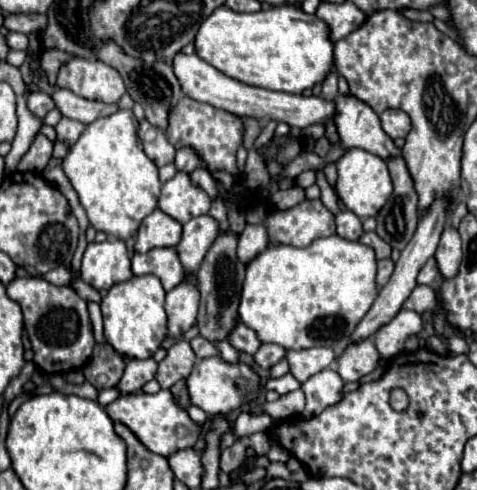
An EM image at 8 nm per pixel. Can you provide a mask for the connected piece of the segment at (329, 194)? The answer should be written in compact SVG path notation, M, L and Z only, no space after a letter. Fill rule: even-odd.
M319 169L317 171L317 185L319 185L319 189L321 189L321 201L323 201L323 205L331 211L331 213L339 213L339 207L337 207L337 197L335 197L335 193L333 193L333 189L331 189L331 185L327 183L327 179L325 179L325 173L323 173L323 169Z

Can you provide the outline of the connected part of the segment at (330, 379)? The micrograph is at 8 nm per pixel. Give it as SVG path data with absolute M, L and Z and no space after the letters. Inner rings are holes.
M323 369L317 375L313 375L307 383L301 387L307 397L307 405L301 411L303 419L311 419L325 411L327 407L337 405L343 399L343 379L339 379L339 373L333 369Z

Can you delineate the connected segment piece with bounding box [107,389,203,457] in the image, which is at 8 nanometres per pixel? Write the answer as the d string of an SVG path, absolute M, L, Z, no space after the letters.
M163 389L155 395L147 395L147 393L121 395L115 403L111 403L107 407L107 413L113 421L121 421L123 425L127 425L151 453L157 453L157 455L163 455L163 457L169 457L175 451L193 447L197 443L201 431L203 431L201 425L191 421L191 417L175 401L171 391L163 391Z

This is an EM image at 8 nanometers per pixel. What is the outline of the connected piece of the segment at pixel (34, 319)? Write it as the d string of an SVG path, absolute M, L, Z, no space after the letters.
M15 279L7 285L7 295L21 305L25 331L35 351L35 365L45 373L65 373L83 367L95 347L93 325L87 301L71 287L55 287L45 279Z

